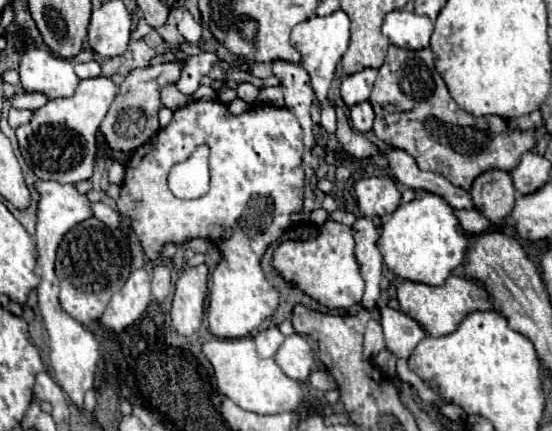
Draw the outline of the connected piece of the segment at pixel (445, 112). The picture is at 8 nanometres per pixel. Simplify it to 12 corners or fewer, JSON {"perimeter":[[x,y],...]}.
{"perimeter":[[390,46],[374,134],[468,190],[534,130],[456,106],[434,52]]}

